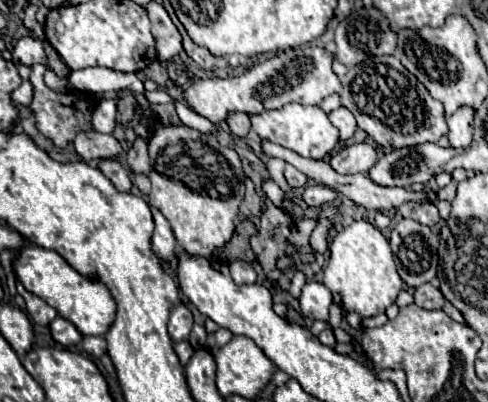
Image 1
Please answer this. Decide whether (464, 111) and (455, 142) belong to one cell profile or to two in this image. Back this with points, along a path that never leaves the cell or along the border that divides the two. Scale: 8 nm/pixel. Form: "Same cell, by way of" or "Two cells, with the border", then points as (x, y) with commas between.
Same cell, by way of (456, 127)

